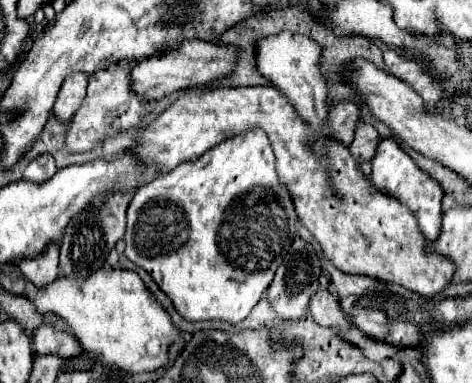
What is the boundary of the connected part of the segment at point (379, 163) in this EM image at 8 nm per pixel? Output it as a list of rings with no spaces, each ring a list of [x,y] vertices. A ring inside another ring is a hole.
[[[382,139],[370,163],[372,163],[370,183],[376,189],[396,197],[402,205],[406,205],[412,211],[412,215],[418,219],[418,227],[424,239],[434,241],[440,235],[440,227],[442,227],[442,207],[440,207],[442,197],[444,197],[442,187],[432,177],[428,177],[424,171],[420,171],[394,139]]]

